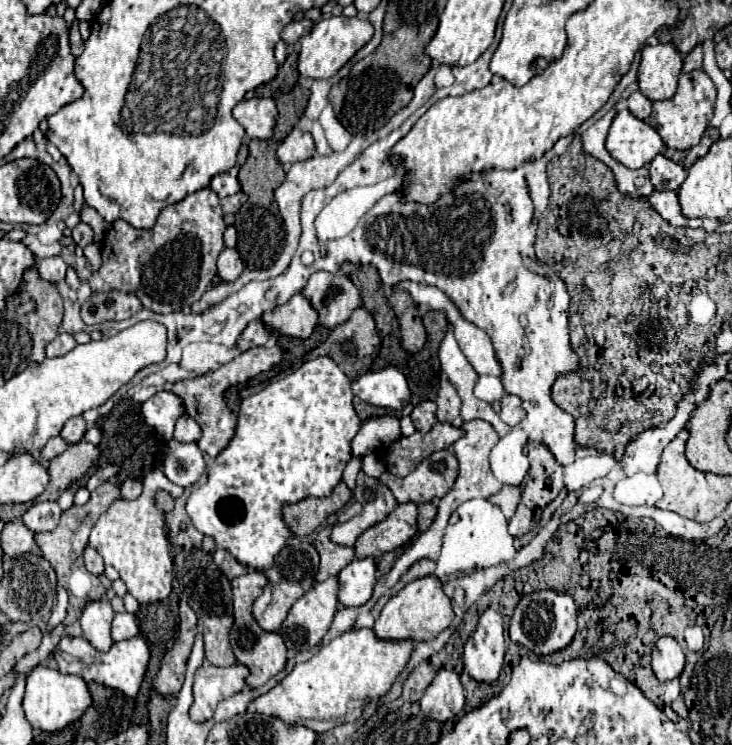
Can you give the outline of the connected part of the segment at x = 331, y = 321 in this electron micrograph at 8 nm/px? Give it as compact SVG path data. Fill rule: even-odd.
M315 272L301 292L319 314L319 326L335 328L361 306L359 290L345 274Z

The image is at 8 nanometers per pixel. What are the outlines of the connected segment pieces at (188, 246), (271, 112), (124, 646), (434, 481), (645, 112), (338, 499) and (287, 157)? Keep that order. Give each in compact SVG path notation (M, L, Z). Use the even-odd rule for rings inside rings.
M203 188L187 196L185 200L163 208L155 226L149 230L137 230L125 220L115 220L101 242L103 262L101 262L101 268L93 272L89 286L93 292L119 290L119 292L135 294L147 310L159 312L159 314L169 314L169 312L179 312L183 308L189 308L203 296L205 290L211 288L213 276L217 274L215 260L225 248L223 230L225 230L225 222L223 222L221 200L211 188Z
M273 98L243 100L233 108L233 118L245 128L249 138L265 140L273 132L277 120L277 106Z
M61 636L59 644L53 648L51 656L57 662L57 670L61 674L77 674L85 682L93 680L93 682L105 684L107 688L121 690L125 696L133 698L133 696L137 696L139 686L141 686L143 676L145 676L145 670L147 670L149 648L147 648L147 644L145 644L145 640L141 636L121 640L121 642L113 642L113 646L107 652L101 652L101 650L93 648L83 636L81 638Z
M451 450L433 452L405 478L385 472L379 480L393 492L397 502L425 504L443 498L457 478L457 458Z
M635 90L629 98L627 98L627 108L639 118L639 120L647 120L651 114L651 100L645 98L639 90Z
M339 482L327 498L305 498L297 504L287 504L281 514L293 536L307 536L319 528L327 516L341 510L351 498L351 490Z
M295 126L287 138L277 148L277 158L281 164L295 164L301 160L307 160L315 152L313 136L309 132L303 132L299 126Z

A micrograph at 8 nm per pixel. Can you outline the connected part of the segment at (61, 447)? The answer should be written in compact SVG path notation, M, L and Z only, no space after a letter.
M55 436L55 438L51 438L51 440L47 442L47 446L41 450L41 458L43 458L43 460L51 460L51 458L59 456L61 452L65 452L65 448L67 448L67 442L65 442L61 436Z

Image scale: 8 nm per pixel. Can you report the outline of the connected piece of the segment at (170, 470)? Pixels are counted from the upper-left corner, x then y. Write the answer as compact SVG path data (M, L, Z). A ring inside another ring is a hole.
M171 440L163 452L161 470L173 484L187 488L193 486L205 472L205 460L197 444L183 444Z

